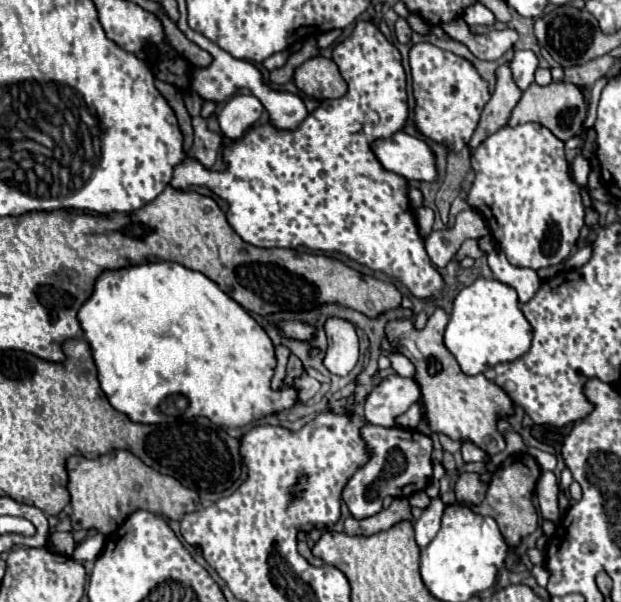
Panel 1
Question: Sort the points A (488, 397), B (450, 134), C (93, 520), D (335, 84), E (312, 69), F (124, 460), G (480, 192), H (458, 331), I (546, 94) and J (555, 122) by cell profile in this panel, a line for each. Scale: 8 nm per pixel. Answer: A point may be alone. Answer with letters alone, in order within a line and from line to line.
A
B
C F
D E
G
H
I J

